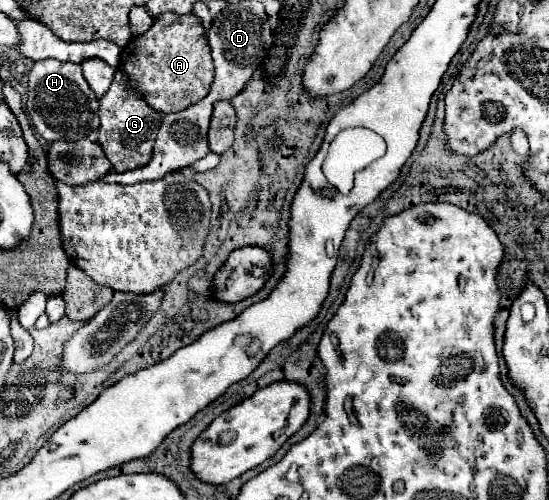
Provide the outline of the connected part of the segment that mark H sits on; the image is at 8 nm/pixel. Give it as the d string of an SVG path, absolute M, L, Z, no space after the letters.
M46 58L34 62L28 74L28 112L34 130L48 142L78 140L98 128L98 98L90 90L80 64Z

